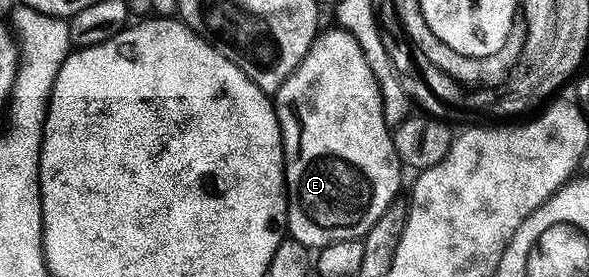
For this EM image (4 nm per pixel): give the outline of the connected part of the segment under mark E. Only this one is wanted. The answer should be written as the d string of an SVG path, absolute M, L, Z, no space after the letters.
M336 27L323 28L314 38L304 59L292 71L292 75L288 75L288 79L278 88L278 92L273 94L272 100L280 123L282 150L286 160L286 227L289 236L298 240L310 251L323 249L332 243L340 243L344 239L365 238L367 231L380 219L380 215L384 215L384 211L388 211L391 205L395 204L397 197L394 196L397 195L398 188L402 185L404 166L394 146L391 126L387 125L384 119L382 96L378 90L378 84L364 59L364 53L360 51L360 45L346 30Z

